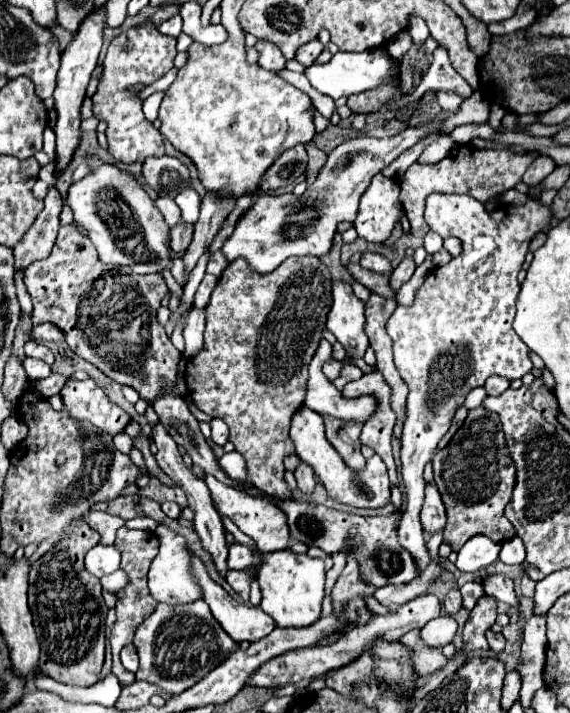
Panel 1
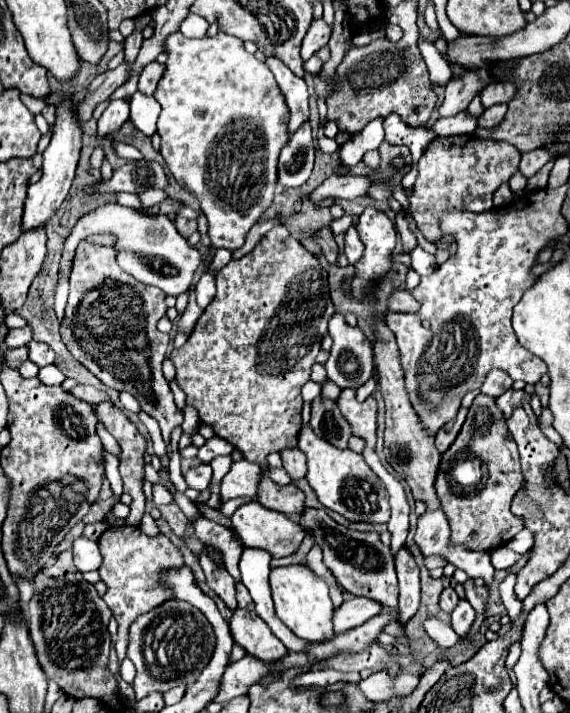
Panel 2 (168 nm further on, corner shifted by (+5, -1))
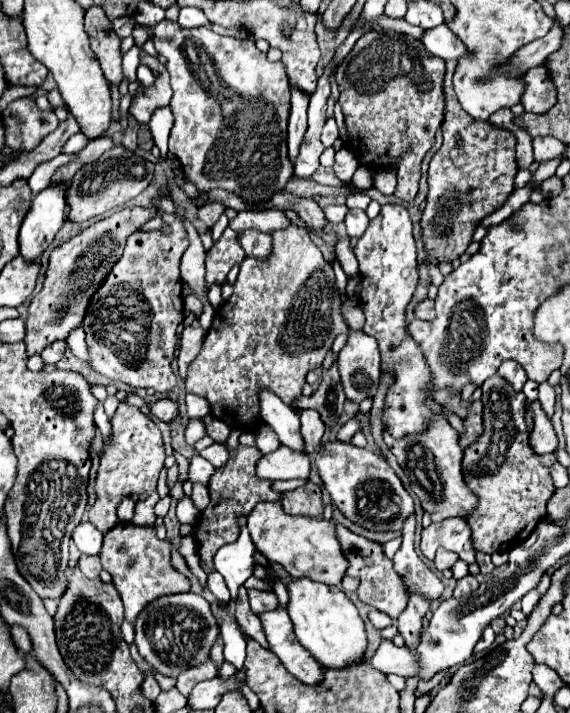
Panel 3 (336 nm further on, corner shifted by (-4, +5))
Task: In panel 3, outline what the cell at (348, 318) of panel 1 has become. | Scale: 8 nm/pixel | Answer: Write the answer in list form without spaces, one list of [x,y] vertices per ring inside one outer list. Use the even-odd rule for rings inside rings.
[[[350,328],[348,342],[340,350],[336,364],[348,400],[360,402],[376,394],[380,382],[380,352],[372,336]]]

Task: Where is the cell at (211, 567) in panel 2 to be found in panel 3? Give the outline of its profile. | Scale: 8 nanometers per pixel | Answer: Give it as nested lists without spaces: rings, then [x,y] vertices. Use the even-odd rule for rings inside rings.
[[[242,586],[238,590],[238,598],[236,598],[236,620],[240,624],[240,628],[256,642],[260,642],[264,648],[268,648],[268,642],[264,640],[264,632],[262,632],[262,624],[260,624],[260,618],[250,610],[250,604],[248,604],[248,594],[246,594],[246,588]]]

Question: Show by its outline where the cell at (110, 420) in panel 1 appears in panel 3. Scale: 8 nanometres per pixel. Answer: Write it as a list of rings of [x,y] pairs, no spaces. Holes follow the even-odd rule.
[[[120,404],[116,414],[112,416],[112,442],[102,450],[102,460],[100,460],[100,470],[96,478],[96,504],[90,508],[88,516],[90,522],[104,534],[112,526],[118,524],[116,508],[122,500],[124,494],[140,494],[142,500],[136,504],[134,510],[134,522],[140,526],[154,526],[156,514],[154,506],[160,500],[156,492],[156,482],[158,474],[164,466],[164,444],[162,444],[162,434],[158,426],[144,416],[138,408]]]

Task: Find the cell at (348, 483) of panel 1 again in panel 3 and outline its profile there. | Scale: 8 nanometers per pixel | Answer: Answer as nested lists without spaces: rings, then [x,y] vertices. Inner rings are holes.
[[[340,440],[326,442],[316,454],[316,468],[336,508],[346,518],[368,530],[400,530],[404,518],[414,512],[414,502],[394,470],[384,458],[368,452],[366,448]]]

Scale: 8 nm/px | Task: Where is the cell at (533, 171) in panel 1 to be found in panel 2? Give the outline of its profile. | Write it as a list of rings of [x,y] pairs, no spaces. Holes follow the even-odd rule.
[[[537,148],[537,150],[529,150],[525,154],[521,154],[521,164],[519,170],[525,178],[531,178],[533,174],[537,174],[549,160],[553,160],[553,152],[547,148]]]

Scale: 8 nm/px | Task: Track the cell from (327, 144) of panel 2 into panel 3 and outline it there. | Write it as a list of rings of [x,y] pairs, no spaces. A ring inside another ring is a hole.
[[[342,146],[342,148],[336,152],[336,162],[334,162],[334,172],[336,172],[336,176],[338,176],[342,182],[348,182],[348,184],[350,184],[350,178],[352,178],[352,174],[356,172],[356,168],[358,168],[356,156],[354,156],[346,146]]]

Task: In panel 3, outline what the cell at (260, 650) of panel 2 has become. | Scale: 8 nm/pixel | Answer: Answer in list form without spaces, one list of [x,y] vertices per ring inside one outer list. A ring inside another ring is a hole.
[[[284,608],[260,614],[260,622],[270,650],[280,658],[284,668],[304,684],[318,684],[322,680],[320,664],[296,640],[292,622]]]

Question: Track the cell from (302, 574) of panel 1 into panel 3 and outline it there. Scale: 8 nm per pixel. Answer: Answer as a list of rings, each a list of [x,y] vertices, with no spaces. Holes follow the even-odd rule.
[[[292,578],[288,584],[288,614],[294,624],[294,632],[304,648],[328,668],[344,668],[358,658],[362,658],[366,650],[366,632],[362,618],[358,616],[356,606],[346,598],[346,594],[338,586],[328,586],[322,582],[314,582],[310,578]]]

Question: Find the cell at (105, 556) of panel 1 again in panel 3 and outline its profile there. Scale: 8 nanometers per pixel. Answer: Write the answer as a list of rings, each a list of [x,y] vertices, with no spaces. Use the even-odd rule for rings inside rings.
[[[86,520],[86,522],[80,522],[72,534],[72,540],[74,544],[78,546],[78,550],[82,554],[100,554],[100,548],[102,548],[102,534]]]

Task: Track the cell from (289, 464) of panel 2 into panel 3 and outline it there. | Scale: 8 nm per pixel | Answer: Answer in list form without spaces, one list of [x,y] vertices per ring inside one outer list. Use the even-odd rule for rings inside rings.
[[[260,392],[260,414],[262,420],[278,434],[280,442],[296,452],[306,452],[304,438],[300,434],[300,416],[286,406],[276,394]]]

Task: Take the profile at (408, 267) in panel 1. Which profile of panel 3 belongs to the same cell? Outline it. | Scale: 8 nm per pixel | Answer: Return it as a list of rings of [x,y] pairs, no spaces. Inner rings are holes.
[[[370,30],[350,50],[350,54],[338,64],[336,80],[340,88],[340,106],[348,130],[348,148],[370,168],[388,168],[396,156],[404,156],[398,166],[398,190],[396,196],[404,202],[414,202],[420,180],[420,164],[424,154],[434,144],[434,134],[444,118],[444,72],[446,62],[432,56],[420,40],[408,34]]]

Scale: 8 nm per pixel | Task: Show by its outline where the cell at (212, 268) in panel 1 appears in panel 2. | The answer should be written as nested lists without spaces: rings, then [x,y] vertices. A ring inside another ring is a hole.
[[[105,204],[105,206],[97,208],[95,212],[83,216],[65,242],[65,252],[61,258],[59,282],[57,282],[57,292],[55,292],[55,304],[53,304],[53,310],[55,310],[59,322],[63,322],[63,312],[65,312],[65,304],[67,304],[69,272],[71,272],[75,248],[83,238],[87,238],[91,234],[115,234],[117,236],[117,244],[115,244],[117,264],[125,272],[135,276],[139,282],[161,288],[167,296],[179,296],[179,294],[187,292],[193,282],[193,276],[201,264],[199,250],[195,250],[187,244],[187,240],[175,230],[173,222],[167,216],[145,216],[133,208],[125,208],[119,204]],[[155,262],[159,262],[159,266],[153,266]]]

